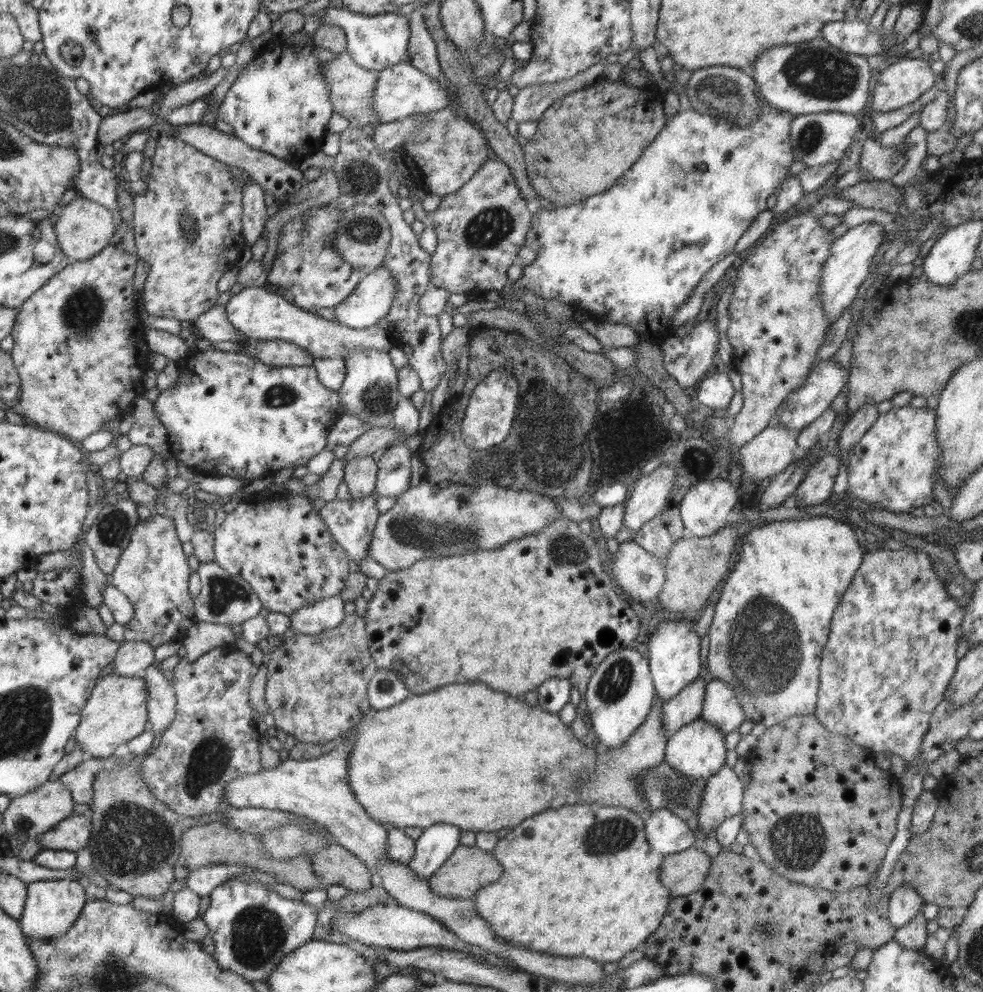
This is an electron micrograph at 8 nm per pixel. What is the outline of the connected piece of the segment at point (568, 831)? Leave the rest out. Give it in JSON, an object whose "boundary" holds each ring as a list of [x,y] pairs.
{"boundary":[[[571,801],[558,809],[552,810],[548,808],[541,813],[535,814],[532,818],[526,818],[520,826],[513,828],[514,830],[508,836],[500,839],[490,852],[500,863],[500,866],[504,868],[504,874],[502,874],[500,880],[480,887],[476,893],[476,910],[498,938],[515,945],[520,944],[520,946],[524,946],[528,950],[538,950],[538,952],[546,952],[546,954],[563,957],[584,957],[596,962],[607,963],[619,961],[631,950],[640,948],[639,946],[642,945],[642,942],[658,928],[672,896],[659,877],[665,856],[652,850],[652,847],[646,842],[644,817],[621,806]]]}

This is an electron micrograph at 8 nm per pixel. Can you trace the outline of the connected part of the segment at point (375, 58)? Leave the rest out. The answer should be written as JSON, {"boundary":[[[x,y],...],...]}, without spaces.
{"boundary":[[[329,5],[314,14],[316,13],[318,13],[317,15],[320,19],[320,26],[322,26],[322,24],[328,24],[328,26],[338,26],[338,28],[344,32],[347,39],[347,52],[350,54],[353,62],[356,62],[356,65],[362,66],[364,69],[373,70],[376,73],[380,73],[381,70],[389,68],[390,66],[410,62],[408,44],[411,30],[409,29],[408,19],[406,19],[405,16],[398,13],[362,15],[344,9],[344,7],[337,8],[332,5]]]}

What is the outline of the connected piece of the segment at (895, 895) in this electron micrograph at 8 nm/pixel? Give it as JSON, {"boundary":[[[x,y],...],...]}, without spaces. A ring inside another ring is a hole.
{"boundary":[[[904,883],[894,890],[889,898],[889,921],[893,929],[908,924],[922,912],[925,900],[908,884]]]}

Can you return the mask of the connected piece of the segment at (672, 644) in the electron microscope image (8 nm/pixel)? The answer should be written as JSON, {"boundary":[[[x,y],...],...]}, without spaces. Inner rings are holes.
{"boundary":[[[684,616],[674,620],[664,619],[652,632],[644,653],[649,660],[656,698],[667,701],[704,674],[704,666],[700,662],[701,638],[696,634],[695,626],[695,618]]]}

